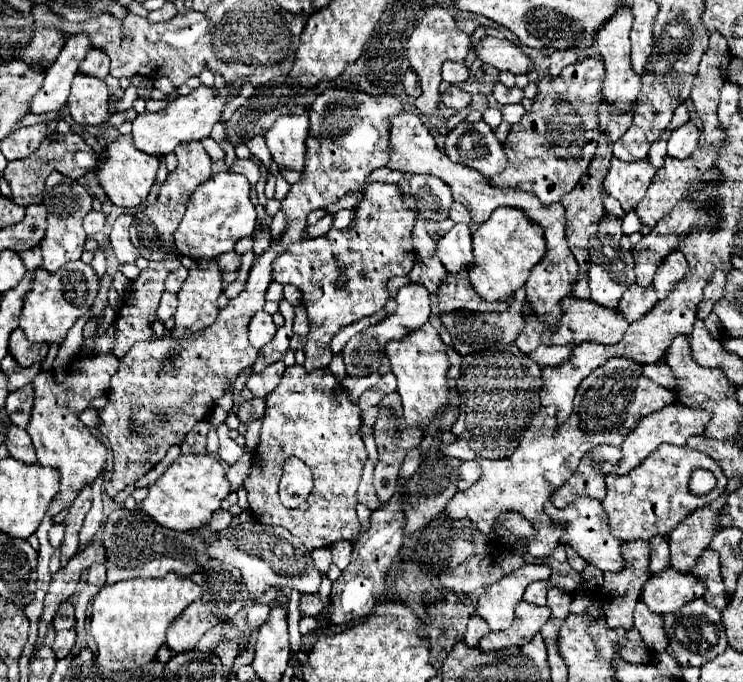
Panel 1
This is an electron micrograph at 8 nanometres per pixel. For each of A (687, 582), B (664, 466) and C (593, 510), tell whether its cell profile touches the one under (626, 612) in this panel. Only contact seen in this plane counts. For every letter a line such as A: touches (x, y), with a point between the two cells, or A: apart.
A: touches (642, 587)
B: touches (635, 539)
C: touches (622, 559)

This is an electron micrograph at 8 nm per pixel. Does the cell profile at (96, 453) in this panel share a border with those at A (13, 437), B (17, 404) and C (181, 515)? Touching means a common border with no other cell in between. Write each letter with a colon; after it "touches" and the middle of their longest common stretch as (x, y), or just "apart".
A: touches (33, 444)
B: touches (31, 405)
C: apart

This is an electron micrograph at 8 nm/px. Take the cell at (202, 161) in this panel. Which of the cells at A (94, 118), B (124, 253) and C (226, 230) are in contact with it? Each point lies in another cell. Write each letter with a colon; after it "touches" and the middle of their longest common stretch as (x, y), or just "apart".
A: apart
B: touches (130, 238)
C: touches (186, 210)

